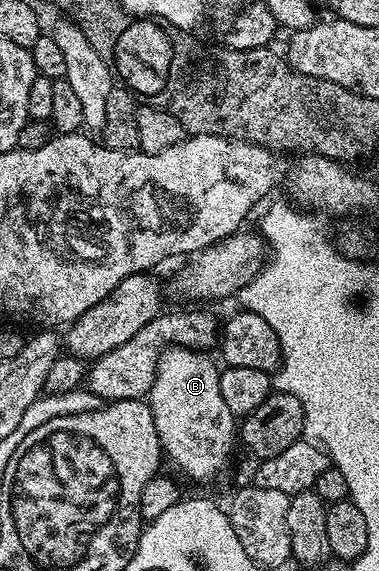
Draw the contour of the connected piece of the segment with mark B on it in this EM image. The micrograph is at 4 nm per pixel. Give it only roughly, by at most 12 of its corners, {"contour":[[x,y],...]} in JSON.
{"contour":[[174,345],[147,395],[164,456],[195,481],[229,469],[239,421],[218,362]]}

